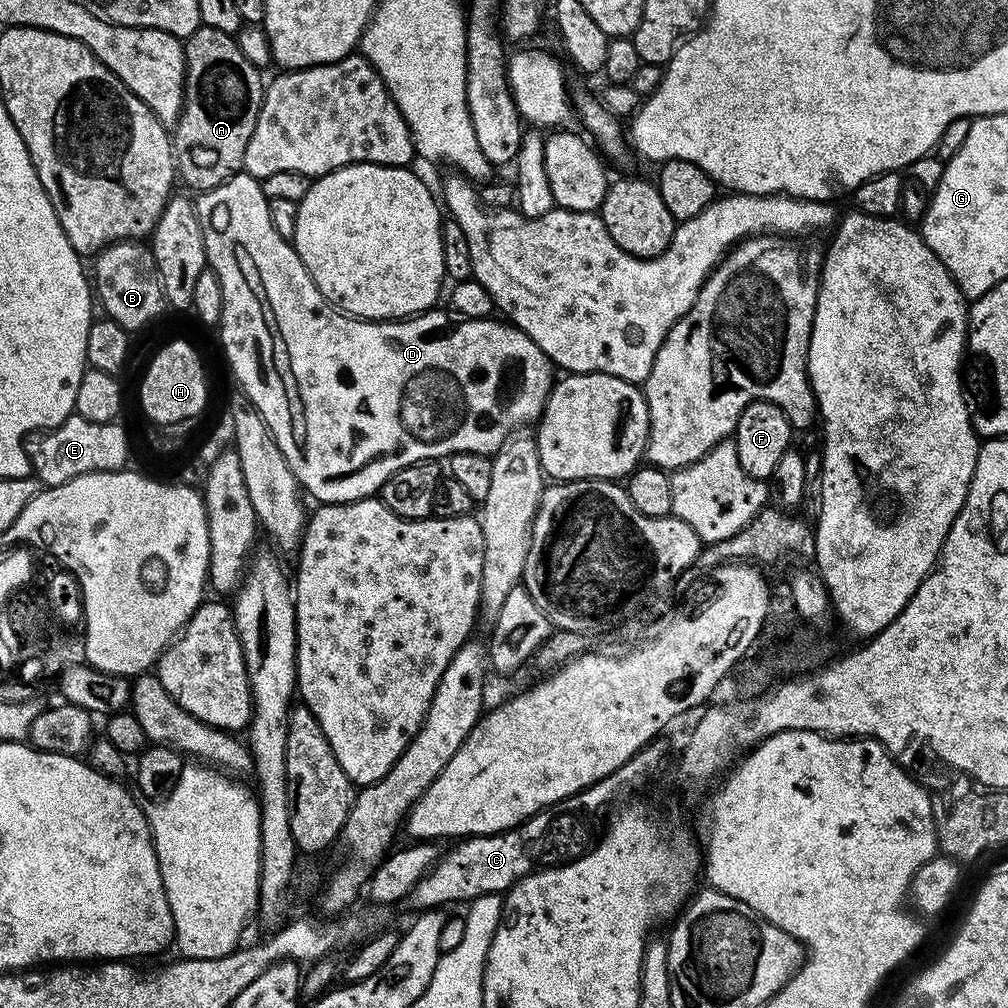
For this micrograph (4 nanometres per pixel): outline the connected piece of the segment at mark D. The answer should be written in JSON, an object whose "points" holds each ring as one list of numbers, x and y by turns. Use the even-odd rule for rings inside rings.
{"points":[[243,170,225,180,219,186,205,189,195,197,196,217,202,226,204,249,208,255,211,271,216,273,222,286,224,309,220,315,218,331,220,344,224,347,224,356,240,383,239,391,250,398,250,402,262,414,272,437,278,442,290,470,294,474,297,485,305,493,308,492,320,504,349,504,355,500,366,500,375,497,380,487,390,479,393,472,402,470,411,464,436,462,441,458,452,456,455,452,469,452,491,457,500,451,500,447,517,431,519,424,531,425,539,421,544,411,544,403,548,401,548,393,554,383,554,365,548,355,534,343,527,332,503,319,459,321,453,332,448,332,448,320,437,310,420,313,419,316,405,318,395,322,377,322,362,320,349,316,325,300,318,290,314,278,306,270,300,255,289,241,283,240,274,230,274,222,270,222,269,199,255,176]]}

